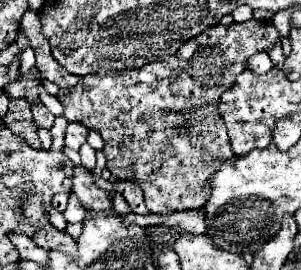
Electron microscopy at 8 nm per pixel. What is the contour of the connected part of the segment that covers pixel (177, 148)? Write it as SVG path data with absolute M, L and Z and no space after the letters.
M250 19L226 27L212 25L188 39L168 59L158 59L140 69L120 71L116 75L84 75L76 87L60 89L58 99L62 101L64 117L70 123L82 123L102 135L110 173L120 181L136 181L144 191L144 203L150 213L170 215L174 211L200 209L206 203L204 183L218 171L224 159L232 157L228 129L218 111L220 97L246 69L248 57L258 51L268 51L276 39L280 39L280 33L270 21Z

